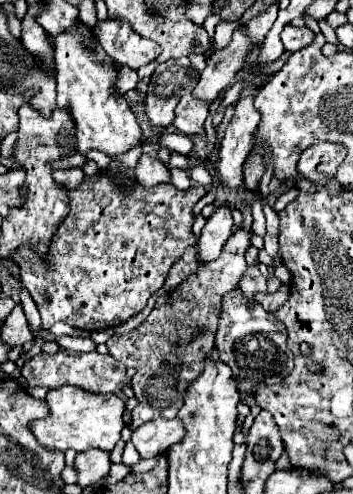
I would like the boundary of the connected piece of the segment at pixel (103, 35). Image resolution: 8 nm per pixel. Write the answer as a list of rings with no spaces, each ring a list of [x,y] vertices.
[[[123,18],[97,20],[93,34],[111,60],[125,64],[133,70],[143,64],[149,64],[161,53],[159,45],[135,34],[131,30],[131,24]]]

